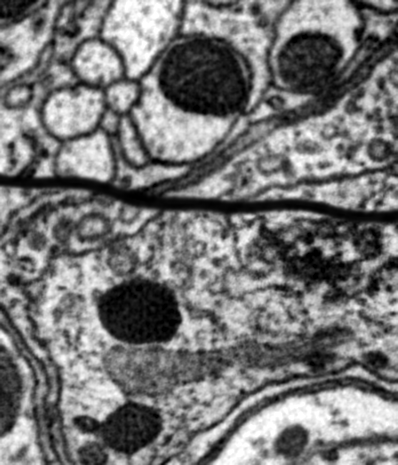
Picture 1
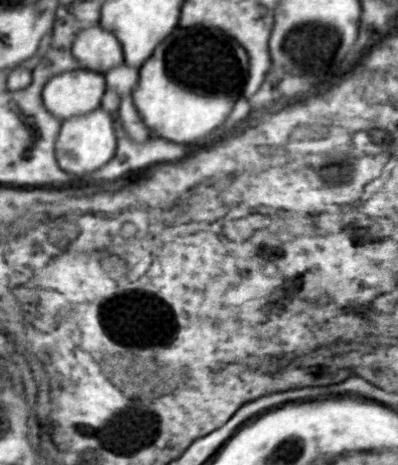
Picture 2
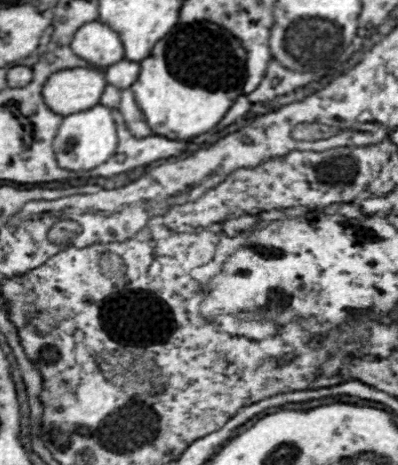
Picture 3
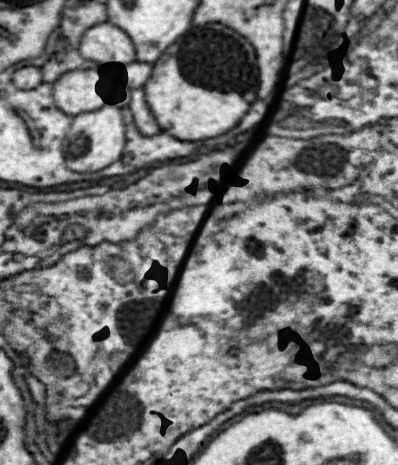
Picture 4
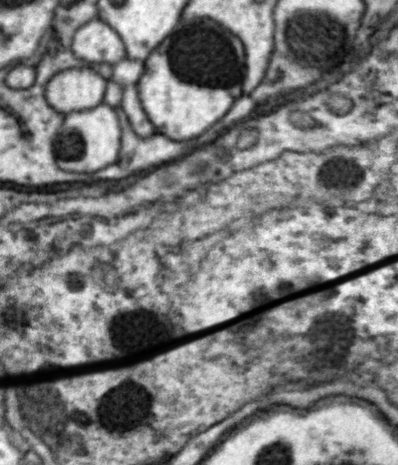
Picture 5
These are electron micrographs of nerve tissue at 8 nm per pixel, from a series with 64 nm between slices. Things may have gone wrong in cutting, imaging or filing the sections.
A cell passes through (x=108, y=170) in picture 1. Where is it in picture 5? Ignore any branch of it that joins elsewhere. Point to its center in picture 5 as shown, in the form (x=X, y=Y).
(x=90, y=139)

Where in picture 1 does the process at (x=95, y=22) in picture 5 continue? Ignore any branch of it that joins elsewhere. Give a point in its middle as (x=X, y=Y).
(x=95, y=64)

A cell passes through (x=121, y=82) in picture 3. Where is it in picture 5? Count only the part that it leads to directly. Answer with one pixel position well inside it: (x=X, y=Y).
(x=127, y=71)

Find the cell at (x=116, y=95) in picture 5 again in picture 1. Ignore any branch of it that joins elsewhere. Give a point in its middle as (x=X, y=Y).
(x=110, y=121)

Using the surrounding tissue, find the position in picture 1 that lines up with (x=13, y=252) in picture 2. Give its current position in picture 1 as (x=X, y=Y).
(x=13, y=244)

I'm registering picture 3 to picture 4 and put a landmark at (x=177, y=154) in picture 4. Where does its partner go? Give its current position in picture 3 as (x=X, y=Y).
(x=169, y=150)

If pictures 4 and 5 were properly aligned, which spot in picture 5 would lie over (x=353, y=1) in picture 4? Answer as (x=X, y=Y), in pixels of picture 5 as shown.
(x=364, y=14)

